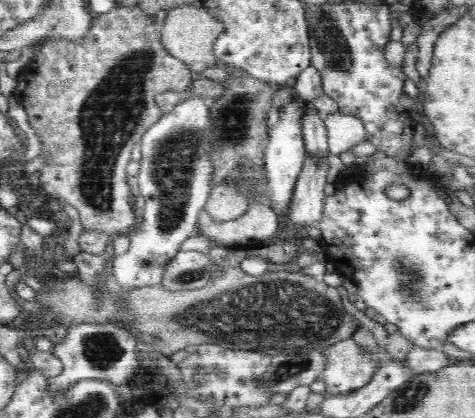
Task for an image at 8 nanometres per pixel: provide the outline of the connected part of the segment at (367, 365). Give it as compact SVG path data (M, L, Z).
M352 339L341 340L325 348L327 366L321 374L325 381L326 396L353 392L365 386L381 364L391 360L383 347L377 344L377 352L368 354Z

